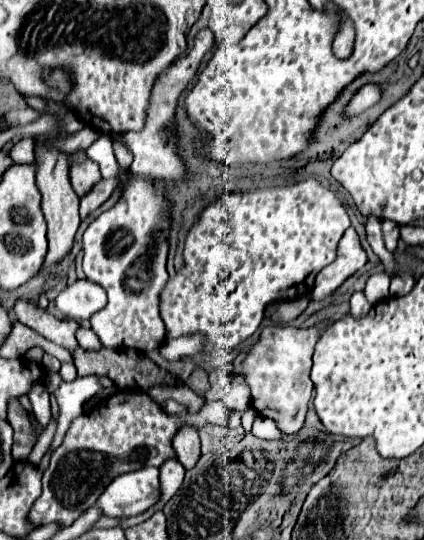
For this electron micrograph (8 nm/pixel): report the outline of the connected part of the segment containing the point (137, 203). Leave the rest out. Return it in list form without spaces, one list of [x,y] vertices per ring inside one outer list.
[[[106,135],[98,137],[86,151],[88,157],[100,165],[102,177],[116,177],[120,183],[126,183],[118,203],[96,217],[84,231],[84,273],[108,293],[106,307],[90,317],[90,327],[104,347],[152,351],[160,347],[166,337],[164,321],[160,317],[160,289],[168,283],[166,259],[172,229],[170,185],[148,181],[128,173],[128,169],[120,169],[112,151],[112,141]]]

